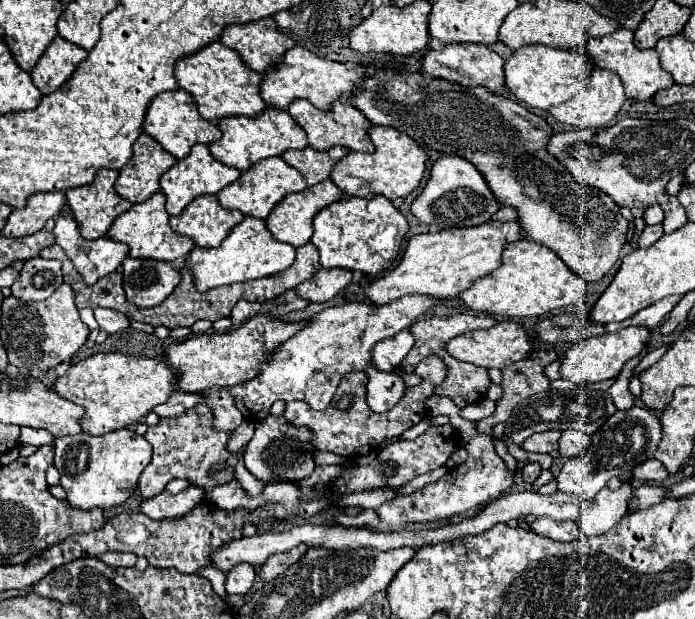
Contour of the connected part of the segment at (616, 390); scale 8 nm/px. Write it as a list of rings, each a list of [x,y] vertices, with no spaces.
[[[651,339],[648,340],[641,356],[629,360],[629,362],[623,366],[621,374],[617,376],[617,380],[615,380],[613,386],[609,388],[609,394],[611,394],[611,398],[613,398],[617,410],[631,410],[631,408],[635,406],[635,396],[627,390],[627,384],[629,384],[629,378],[631,378],[631,374],[633,374],[633,368],[635,368],[635,366],[640,363],[641,359],[649,352],[650,342]]]

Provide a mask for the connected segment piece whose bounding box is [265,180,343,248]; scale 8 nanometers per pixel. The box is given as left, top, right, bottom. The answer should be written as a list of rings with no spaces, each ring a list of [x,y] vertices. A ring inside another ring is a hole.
[[[325,180],[313,188],[307,188],[305,192],[297,192],[297,194],[289,194],[285,196],[275,208],[273,212],[269,214],[269,218],[265,220],[267,222],[267,228],[271,230],[271,234],[279,240],[279,242],[287,242],[295,248],[303,246],[309,242],[311,234],[313,234],[313,218],[319,210],[323,210],[325,206],[329,206],[333,200],[341,200],[343,198],[343,192],[331,182],[331,180]]]

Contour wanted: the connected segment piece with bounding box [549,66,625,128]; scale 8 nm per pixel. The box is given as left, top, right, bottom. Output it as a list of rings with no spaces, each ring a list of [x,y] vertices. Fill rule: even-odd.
[[[595,66],[593,74],[591,74],[589,88],[583,90],[581,94],[575,94],[571,100],[563,102],[561,106],[549,108],[549,114],[553,118],[557,118],[559,122],[571,124],[577,128],[605,128],[617,116],[623,102],[625,102],[625,94],[623,94],[623,86],[621,86],[621,80],[617,78],[617,74]]]

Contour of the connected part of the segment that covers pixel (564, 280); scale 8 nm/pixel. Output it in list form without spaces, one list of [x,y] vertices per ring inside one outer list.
[[[521,240],[509,244],[503,252],[501,268],[493,274],[487,274],[485,278],[479,278],[475,286],[461,294],[461,300],[475,312],[523,318],[541,316],[545,312],[577,304],[581,298],[585,298],[585,292],[587,283],[573,274],[553,250],[531,240]]]

